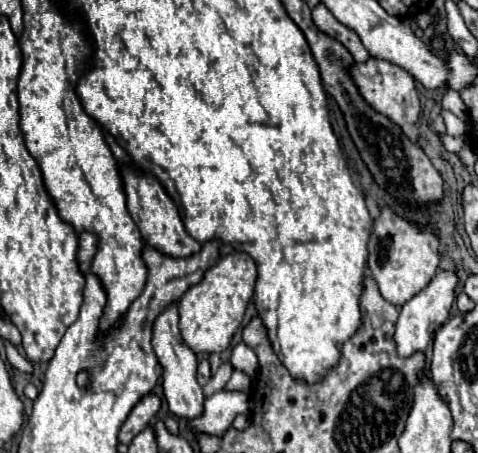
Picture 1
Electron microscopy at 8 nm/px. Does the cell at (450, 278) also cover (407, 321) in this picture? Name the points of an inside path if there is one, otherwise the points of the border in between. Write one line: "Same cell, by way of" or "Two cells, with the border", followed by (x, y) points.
Same cell, by way of (428, 311)

